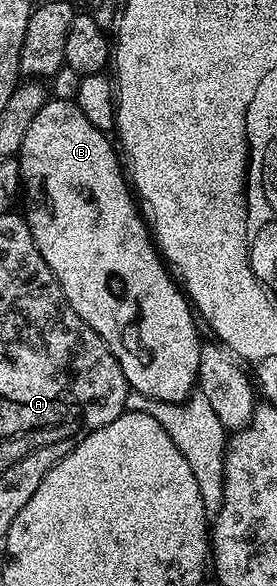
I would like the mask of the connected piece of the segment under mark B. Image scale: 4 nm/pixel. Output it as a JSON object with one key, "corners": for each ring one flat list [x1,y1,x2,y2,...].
{"corners":[[53,97,47,98,46,104,40,109,40,113,36,113,36,117,32,117,32,121,24,133,24,145,18,150,16,156,20,165,20,173,22,174,24,199,25,202,26,199,30,202,30,208,24,211,24,218,28,226,30,226,30,232,40,257,44,257,48,269,52,269,52,273,56,277,56,281,60,285,68,305,72,305,72,309,76,309,76,317,80,317,80,321,84,321,101,337,104,345,108,345,112,357,116,357,120,369,124,369,124,377,127,384,133,390,165,403,185,403,195,390,198,381,198,370,200,369,200,349,202,343,200,338,198,339,198,327,194,324,196,315,192,310,189,298,183,294,179,284,172,278,171,272,168,270,167,264,164,262,163,256,152,238,151,228,148,226,147,220,144,218,135,196,132,194,131,184,124,174,124,167,120,162,119,152,116,150,116,147,116,152,114,152,113,145,106,139,109,139,107,132,96,129,96,125,92,125,92,121,88,121,88,117,84,117,84,113,80,113,77,103,60,101]]}

